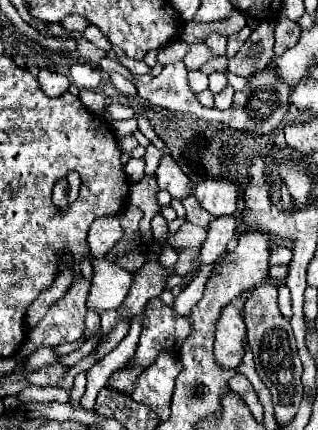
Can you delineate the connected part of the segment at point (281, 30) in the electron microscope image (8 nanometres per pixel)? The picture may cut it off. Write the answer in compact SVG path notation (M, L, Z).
M287 18L277 22L275 28L275 56L281 56L287 48L293 48L299 42L301 28L297 22L291 22Z

